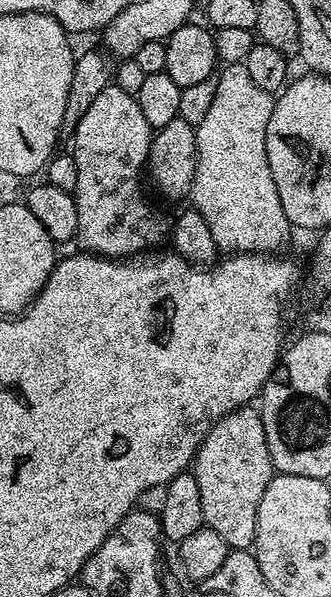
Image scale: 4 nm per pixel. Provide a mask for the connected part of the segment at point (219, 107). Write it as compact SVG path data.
M229 65L218 74L214 82L215 94L211 97L211 106L197 121L195 138L197 139L197 167L195 178L189 194L190 204L209 223L209 231L213 234L216 250L227 255L237 253L266 253L275 255L293 234L291 220L281 207L281 199L277 195L277 183L273 183L273 171L269 171L269 159L265 151L267 124L271 114L273 97L263 93L261 87L249 79L249 71L244 65Z

